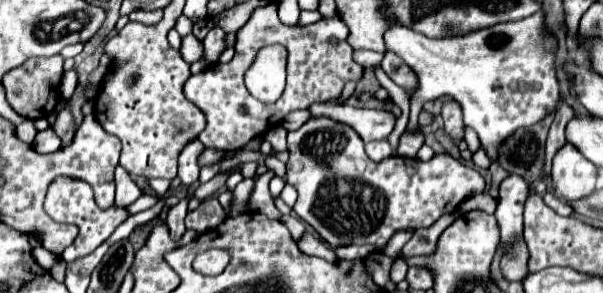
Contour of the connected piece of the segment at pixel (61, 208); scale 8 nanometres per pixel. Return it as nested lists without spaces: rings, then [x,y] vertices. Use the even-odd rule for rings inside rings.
[[[59,181],[59,183],[53,183],[51,189],[49,189],[49,193],[47,193],[47,199],[45,199],[45,211],[55,221],[59,221],[59,223],[75,223],[79,227],[77,239],[73,241],[71,247],[65,249],[65,253],[61,257],[67,263],[93,253],[129,217],[127,213],[121,213],[121,209],[117,205],[111,205],[109,209],[99,209],[97,203],[93,201],[93,189],[87,183],[77,183],[77,181]]]

